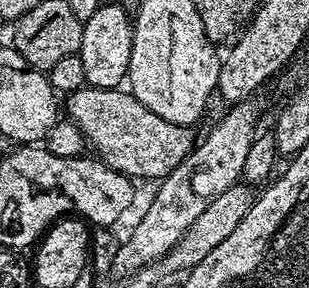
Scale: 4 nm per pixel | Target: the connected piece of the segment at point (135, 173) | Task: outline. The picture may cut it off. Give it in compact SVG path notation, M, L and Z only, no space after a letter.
M85 86L68 95L67 102L69 102L68 117L81 129L81 135L91 147L92 153L115 172L127 175L130 180L165 178L193 151L195 137L193 138L194 131L190 127L171 124L163 120L163 116L155 116L155 112L151 112L151 108L144 106L128 89L108 90Z

